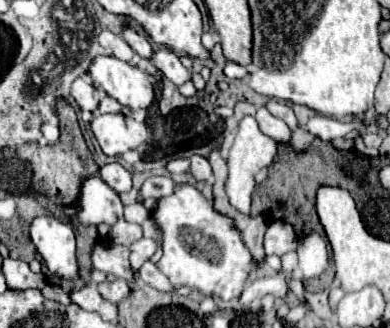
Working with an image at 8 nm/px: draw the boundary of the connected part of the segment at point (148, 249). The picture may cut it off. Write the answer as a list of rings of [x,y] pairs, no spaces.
[[[139,239],[131,245],[131,265],[133,265],[133,279],[129,281],[131,287],[135,287],[139,279],[139,269],[141,265],[157,251],[157,243],[153,239]]]

